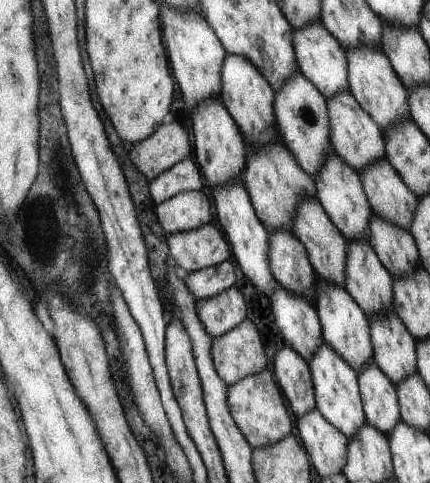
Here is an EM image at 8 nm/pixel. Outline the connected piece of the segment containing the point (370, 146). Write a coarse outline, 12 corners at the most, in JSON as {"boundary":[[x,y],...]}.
{"boundary":[[349,90],[327,99],[334,152],[358,174],[386,158],[384,130]]}

